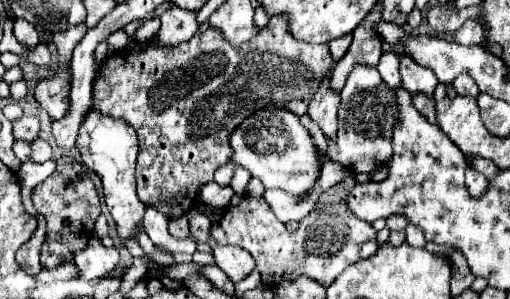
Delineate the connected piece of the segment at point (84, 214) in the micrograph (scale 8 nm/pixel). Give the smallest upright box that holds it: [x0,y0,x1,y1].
[33,156,101,268]

